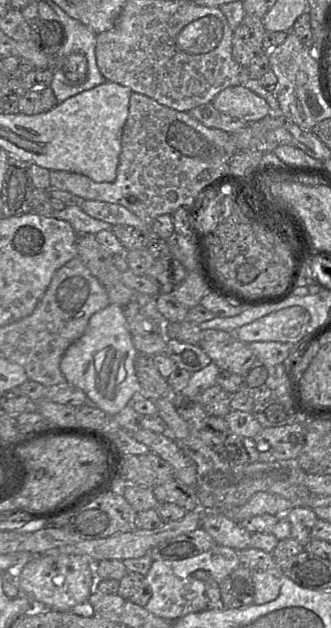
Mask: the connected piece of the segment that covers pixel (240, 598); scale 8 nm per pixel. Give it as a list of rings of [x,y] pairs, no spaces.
[[[239,566],[220,583],[222,607],[225,609],[245,608],[254,602],[252,569]]]

